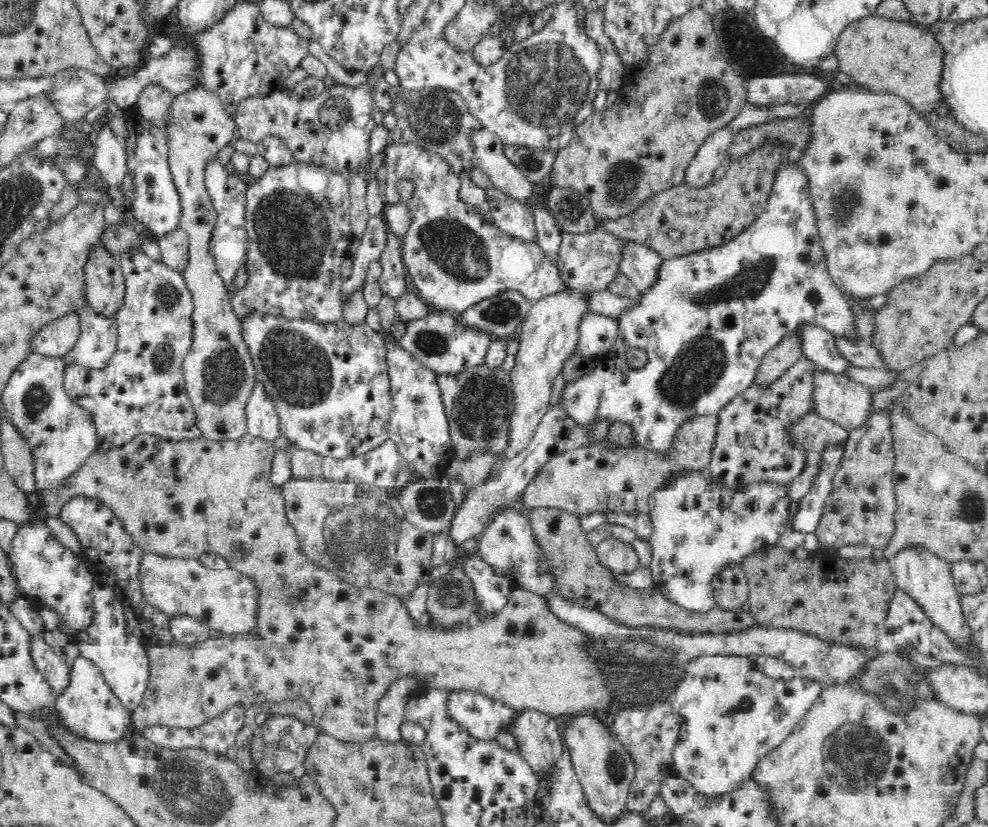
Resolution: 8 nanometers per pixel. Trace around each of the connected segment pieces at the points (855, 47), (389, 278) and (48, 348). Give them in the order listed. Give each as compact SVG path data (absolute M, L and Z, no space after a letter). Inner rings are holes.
M873 15L848 25L840 36L834 54L839 60L838 70L844 74L854 74L854 88L871 94L893 95L904 98L920 116L928 122L949 114L943 94L943 74L945 49L931 27L921 27L913 22L890 20Z
M388 226L386 246L379 259L382 273L377 283L380 285L383 294L388 297L392 296L395 301L398 301L402 293L406 291L408 271L402 258L403 247L403 239L394 236Z
M71 313L46 324L32 340L32 352L59 357L75 348L82 324L77 313Z

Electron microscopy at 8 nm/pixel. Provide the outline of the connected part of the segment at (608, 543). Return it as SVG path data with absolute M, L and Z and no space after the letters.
M609 536L596 549L599 563L615 574L632 573L640 568L638 556L631 543Z

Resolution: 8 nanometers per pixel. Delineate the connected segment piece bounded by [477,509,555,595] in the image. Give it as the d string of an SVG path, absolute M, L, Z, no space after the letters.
M510 509L495 515L485 532L478 537L478 556L486 562L498 576L506 577L514 589L548 595L554 588L555 583L551 576L545 576L544 569L540 567L542 553L539 552L537 544L533 542L534 535L531 534L531 526L528 517L522 512Z

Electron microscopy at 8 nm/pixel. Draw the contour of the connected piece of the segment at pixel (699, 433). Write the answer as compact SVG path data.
M694 415L676 429L670 446L663 451L635 443L628 448L613 447L607 441L566 449L551 456L535 472L522 490L518 504L524 510L556 509L568 513L580 520L584 533L609 524L618 515L650 515L654 494L674 482L676 476L708 471L716 421L717 415Z

